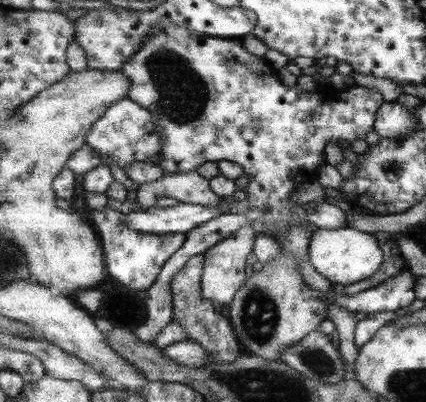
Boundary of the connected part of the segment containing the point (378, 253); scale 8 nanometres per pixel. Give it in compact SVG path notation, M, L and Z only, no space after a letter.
M350 227L335 230L315 228L309 238L308 263L331 284L345 286L365 281L382 266L383 250L373 234L358 232Z

